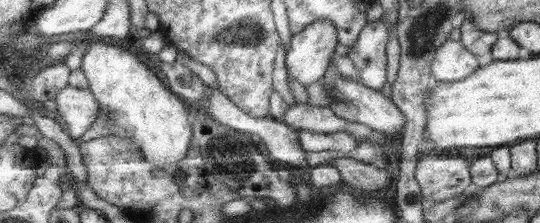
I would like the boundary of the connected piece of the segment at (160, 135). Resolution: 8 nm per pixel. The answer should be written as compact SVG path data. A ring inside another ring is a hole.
M112 40L89 41L81 68L88 74L91 89L101 102L101 117L81 142L101 137L133 138L149 162L177 164L183 162L196 138L193 116L188 102L167 86L137 54L115 45Z

